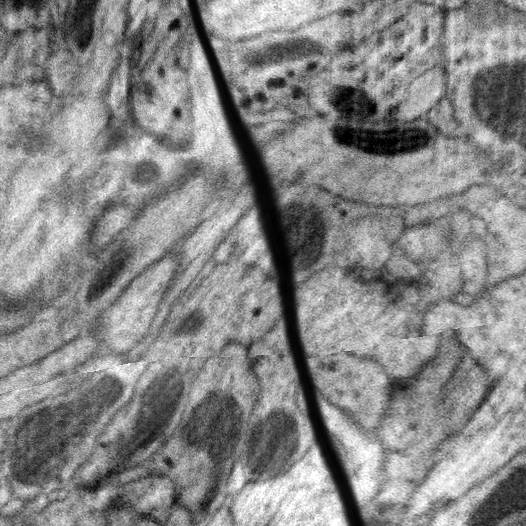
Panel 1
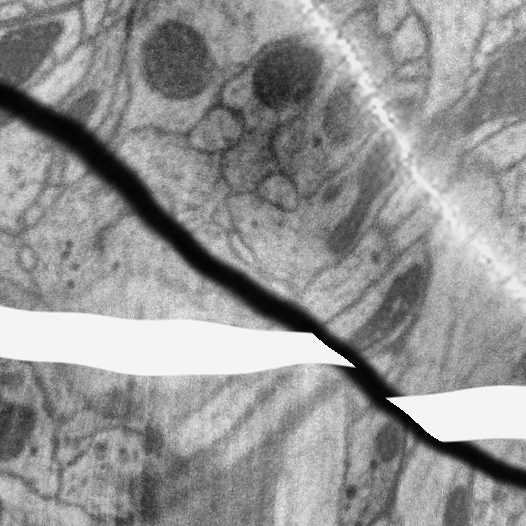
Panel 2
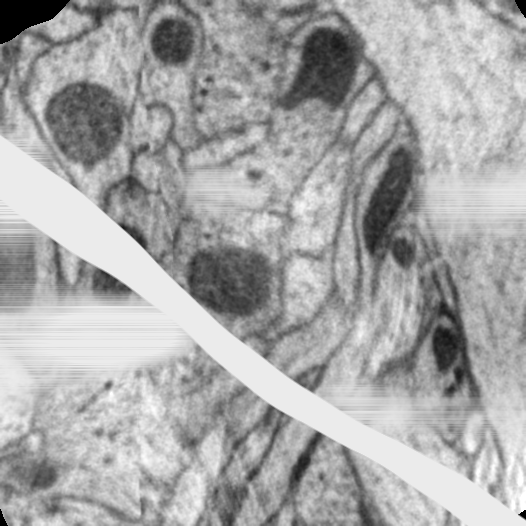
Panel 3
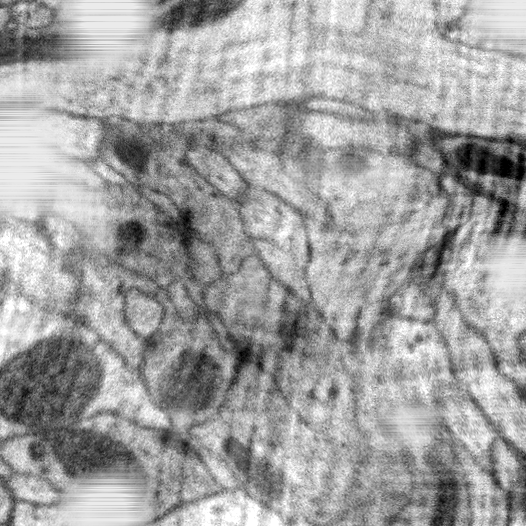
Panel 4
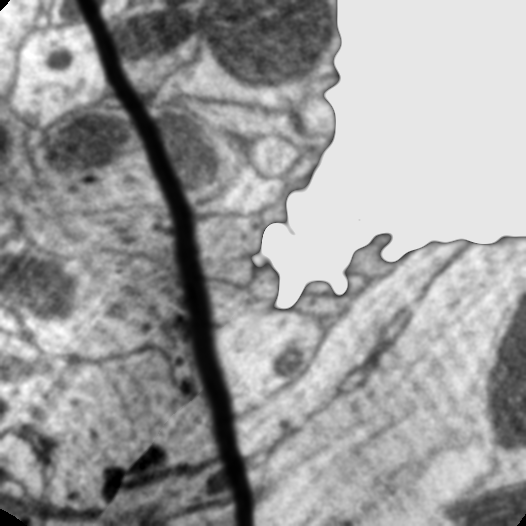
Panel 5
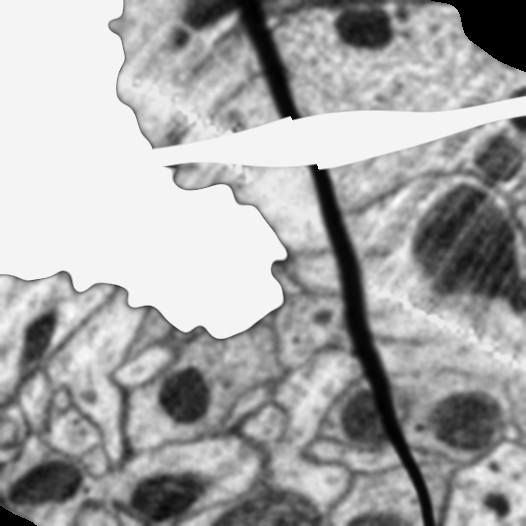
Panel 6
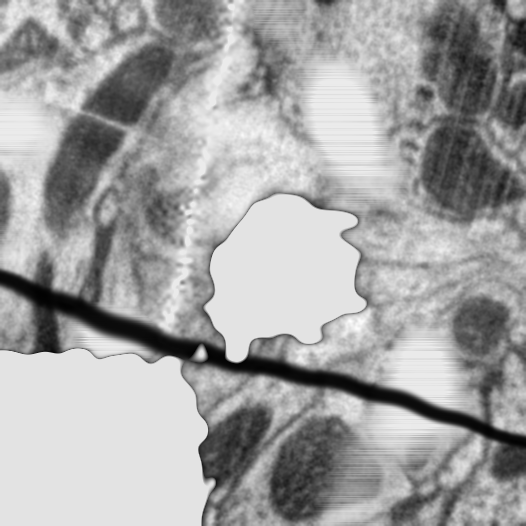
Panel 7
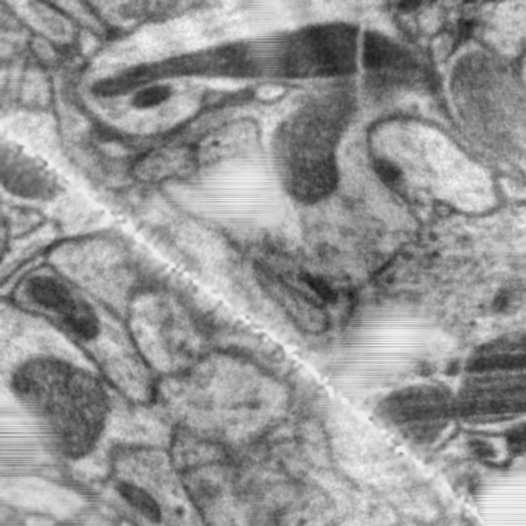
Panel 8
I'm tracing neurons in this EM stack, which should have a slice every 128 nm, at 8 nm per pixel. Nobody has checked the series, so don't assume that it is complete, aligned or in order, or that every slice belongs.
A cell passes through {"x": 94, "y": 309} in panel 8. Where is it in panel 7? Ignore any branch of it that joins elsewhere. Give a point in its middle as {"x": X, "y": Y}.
{"x": 213, "y": 455}

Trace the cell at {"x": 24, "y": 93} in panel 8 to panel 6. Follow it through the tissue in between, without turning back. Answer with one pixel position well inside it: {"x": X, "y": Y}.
{"x": 34, "y": 394}

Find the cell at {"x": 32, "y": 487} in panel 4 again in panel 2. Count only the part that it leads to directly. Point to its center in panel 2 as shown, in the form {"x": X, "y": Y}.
{"x": 94, "y": 3}

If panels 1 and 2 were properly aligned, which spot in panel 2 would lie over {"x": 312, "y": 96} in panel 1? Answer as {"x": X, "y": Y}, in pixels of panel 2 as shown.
{"x": 185, "y": 469}

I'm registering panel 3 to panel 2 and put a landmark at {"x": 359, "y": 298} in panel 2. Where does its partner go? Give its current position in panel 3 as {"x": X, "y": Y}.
{"x": 365, "y": 176}

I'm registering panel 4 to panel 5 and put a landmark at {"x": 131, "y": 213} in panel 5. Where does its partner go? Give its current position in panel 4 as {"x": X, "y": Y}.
{"x": 315, "y": 430}

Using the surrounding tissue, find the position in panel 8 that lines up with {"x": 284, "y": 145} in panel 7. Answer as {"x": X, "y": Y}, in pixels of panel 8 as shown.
{"x": 378, "y": 257}

